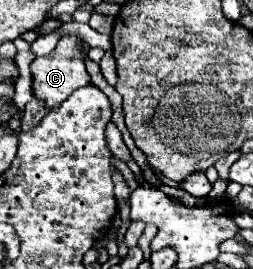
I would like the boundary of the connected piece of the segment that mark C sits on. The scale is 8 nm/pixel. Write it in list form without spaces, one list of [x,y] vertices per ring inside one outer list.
[[[65,35],[59,39],[57,47],[47,57],[37,57],[31,63],[33,73],[33,95],[45,103],[45,107],[55,109],[59,107],[75,89],[85,87],[89,83],[89,75],[85,71],[83,53],[79,49],[81,39],[77,35]]]

